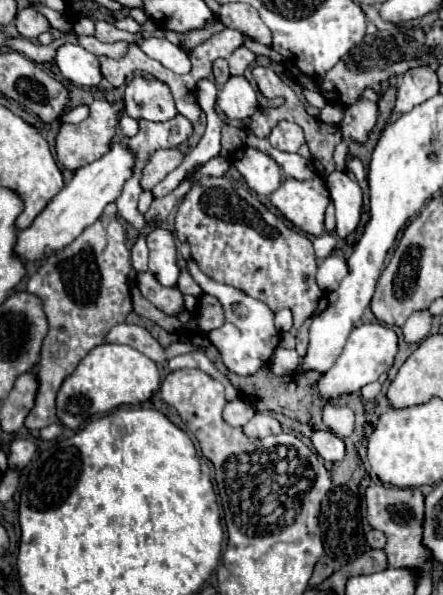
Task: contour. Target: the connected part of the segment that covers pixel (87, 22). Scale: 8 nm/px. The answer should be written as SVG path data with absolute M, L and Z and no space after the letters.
M82 17L73 25L73 29L77 34L92 36L95 33L95 22L88 17Z

